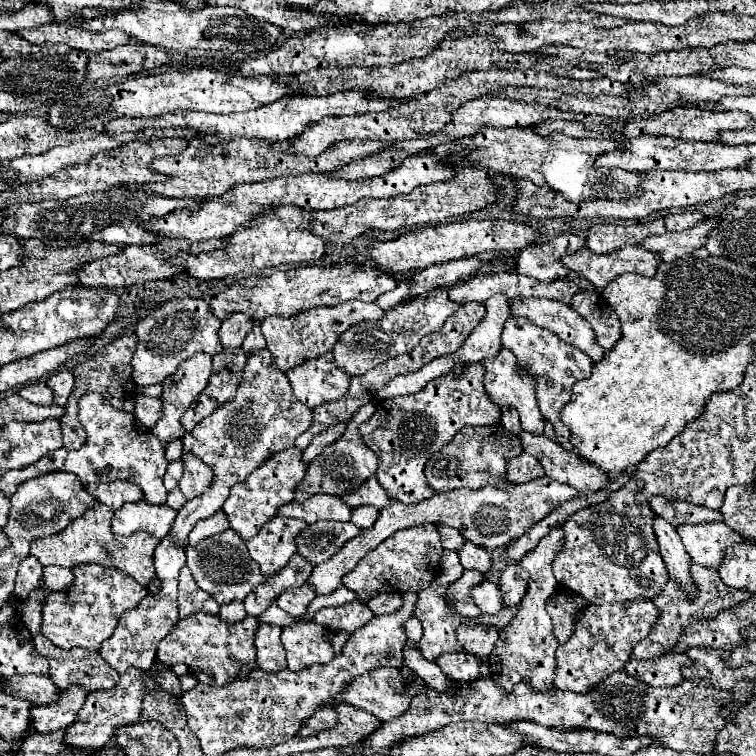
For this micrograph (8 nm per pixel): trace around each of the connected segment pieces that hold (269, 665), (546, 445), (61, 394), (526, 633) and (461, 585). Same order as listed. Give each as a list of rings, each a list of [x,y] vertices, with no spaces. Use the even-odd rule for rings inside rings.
[[[260,625],[256,631],[254,645],[258,651],[258,667],[262,671],[278,673],[280,669],[286,667],[280,633],[282,633],[282,627],[278,625]]]
[[[522,431],[518,437],[522,439],[524,453],[538,457],[544,473],[554,481],[568,483],[580,493],[598,491],[606,481],[610,481],[610,475],[600,471],[596,465],[582,461],[576,453],[566,451],[560,443],[554,443],[546,435],[532,435]]]
[[[56,371],[54,375],[48,377],[46,385],[54,391],[54,403],[66,405],[66,399],[68,399],[70,391],[74,389],[74,377],[70,371]]]
[[[554,529],[552,533],[548,533],[536,549],[528,551],[524,555],[524,559],[520,561],[520,565],[530,573],[528,579],[528,587],[526,593],[520,601],[518,613],[514,615],[514,619],[508,623],[508,627],[504,627],[494,651],[490,653],[490,671],[492,671],[492,679],[504,687],[506,693],[512,691],[512,687],[522,681],[528,679],[530,685],[538,691],[546,691],[554,685],[554,669],[556,669],[556,659],[554,659],[554,651],[558,647],[558,639],[552,631],[552,621],[546,613],[546,601],[550,599],[550,595],[556,591],[558,581],[554,579],[552,571],[550,571],[550,563],[556,555],[556,551],[562,547],[562,529]]]
[[[464,571],[462,579],[458,579],[458,583],[450,583],[450,607],[454,607],[454,611],[458,611],[458,615],[466,615],[470,619],[480,615],[480,609],[474,605],[472,597],[470,597],[470,587],[480,583],[484,579],[482,573],[478,571]]]

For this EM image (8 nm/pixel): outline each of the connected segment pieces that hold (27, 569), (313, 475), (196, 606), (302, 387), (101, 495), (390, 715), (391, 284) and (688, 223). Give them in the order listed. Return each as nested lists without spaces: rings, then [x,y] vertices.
[[[28,555],[20,567],[18,567],[18,577],[16,577],[16,589],[14,589],[14,595],[18,599],[26,599],[28,593],[32,589],[36,589],[38,585],[42,583],[42,565],[32,557]]]
[[[366,403],[364,407],[360,407],[354,413],[354,419],[350,419],[344,435],[330,447],[324,447],[324,451],[308,465],[306,475],[302,479],[302,483],[298,483],[298,487],[294,489],[294,499],[296,501],[306,501],[310,499],[314,493],[328,493],[328,495],[344,495],[348,491],[356,491],[360,487],[360,483],[364,483],[368,477],[372,477],[378,469],[378,459],[376,455],[362,443],[362,435],[360,435],[360,425],[366,423],[372,413],[376,411],[374,403]]]
[[[182,567],[180,569],[180,579],[178,579],[178,607],[180,607],[180,619],[188,617],[196,611],[204,611],[204,613],[212,613],[216,615],[220,605],[216,603],[216,599],[212,595],[206,595],[206,591],[202,591],[196,581],[192,579],[192,573]]]
[[[332,355],[310,359],[290,369],[286,377],[292,385],[296,399],[310,409],[320,403],[340,399],[346,393],[350,381],[350,377],[334,365]]]
[[[114,481],[114,483],[98,483],[98,485],[86,485],[86,491],[96,497],[96,501],[104,503],[112,511],[118,511],[128,501],[140,501],[142,489],[130,481]]]
[[[378,667],[378,671],[368,671],[366,675],[354,679],[354,683],[348,683],[348,687],[342,689],[342,695],[338,695],[338,703],[350,703],[352,707],[364,709],[382,721],[390,721],[402,715],[412,697],[422,693],[424,687],[422,679],[418,679],[408,667]]]
[[[366,263],[362,267],[342,265],[342,267],[300,267],[300,269],[288,269],[278,271],[274,269],[270,275],[250,275],[246,279],[240,279],[238,283],[230,285],[226,291],[218,293],[210,301],[210,309],[218,319],[224,319],[232,311],[240,311],[248,315],[250,319],[266,319],[268,315],[280,315],[280,317],[292,317],[306,309],[318,307],[318,305],[340,305],[348,299],[358,301],[374,301],[378,295],[390,291],[396,287],[396,281],[390,273],[384,273],[376,269],[372,263]]]
[[[694,211],[694,213],[668,213],[664,217],[664,223],[666,223],[668,231],[678,231],[678,229],[694,227],[702,219],[704,219],[704,215],[698,211]]]

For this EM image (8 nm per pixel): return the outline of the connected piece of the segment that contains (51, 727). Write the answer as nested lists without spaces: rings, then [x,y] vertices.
[[[82,685],[68,687],[68,691],[60,691],[60,699],[50,705],[34,705],[30,709],[30,719],[34,719],[34,727],[40,733],[66,729],[70,723],[74,723],[76,713],[82,709],[82,703],[86,699],[86,691],[82,691]]]

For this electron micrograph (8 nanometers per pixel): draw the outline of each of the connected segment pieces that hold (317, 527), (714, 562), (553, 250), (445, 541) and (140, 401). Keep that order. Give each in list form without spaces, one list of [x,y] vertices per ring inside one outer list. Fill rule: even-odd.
[[[316,521],[302,529],[302,535],[294,541],[298,547],[298,555],[306,555],[310,563],[320,565],[332,555],[336,555],[346,541],[360,535],[360,529],[350,521]]]
[[[682,523],[682,527],[676,527],[676,531],[694,563],[716,569],[722,561],[726,547],[742,541],[742,537],[734,533],[730,527],[726,527],[726,523]]]
[[[570,233],[558,235],[544,243],[534,243],[534,247],[526,247],[526,251],[518,253],[518,273],[534,277],[538,281],[562,279],[570,273],[570,269],[560,263],[560,255],[578,251],[584,245],[586,243],[582,237]]]
[[[438,525],[438,533],[442,537],[442,547],[444,549],[452,549],[452,551],[458,551],[464,543],[464,537],[458,529],[452,529],[452,527],[446,527],[446,525]]]
[[[138,395],[136,397],[136,409],[134,415],[140,423],[144,423],[146,427],[154,427],[156,421],[160,419],[160,409],[162,409],[162,401],[160,399],[152,399],[152,397],[144,397]]]

